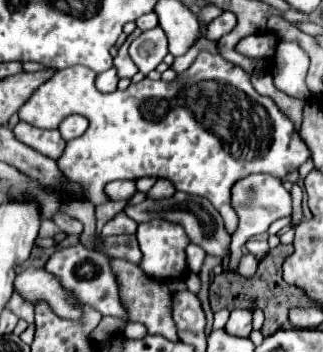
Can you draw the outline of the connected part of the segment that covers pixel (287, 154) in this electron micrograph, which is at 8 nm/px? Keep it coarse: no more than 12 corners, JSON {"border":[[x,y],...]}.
{"border":[[201,53],[173,83],[101,93],[67,67],[19,109],[89,119],[59,169],[93,205],[159,177],[205,197],[307,161],[247,73]]}

